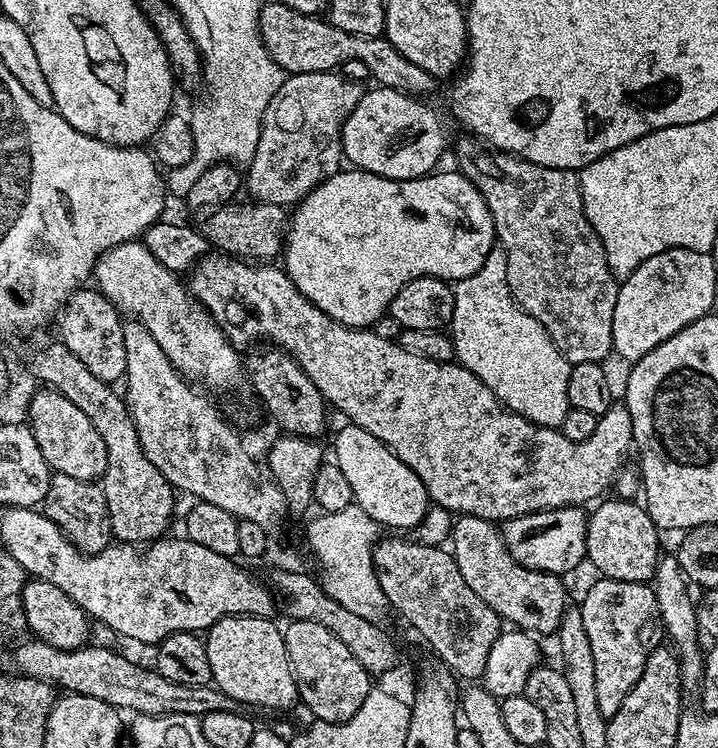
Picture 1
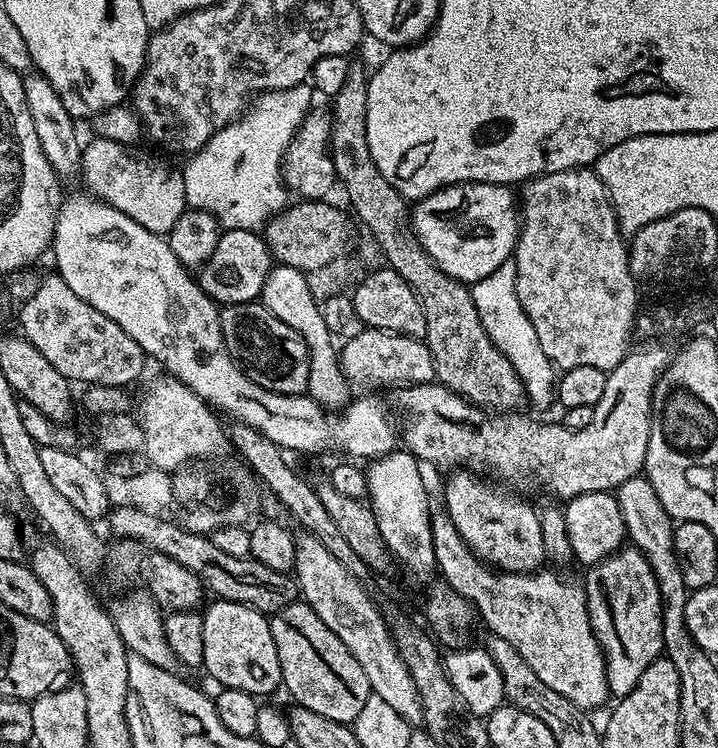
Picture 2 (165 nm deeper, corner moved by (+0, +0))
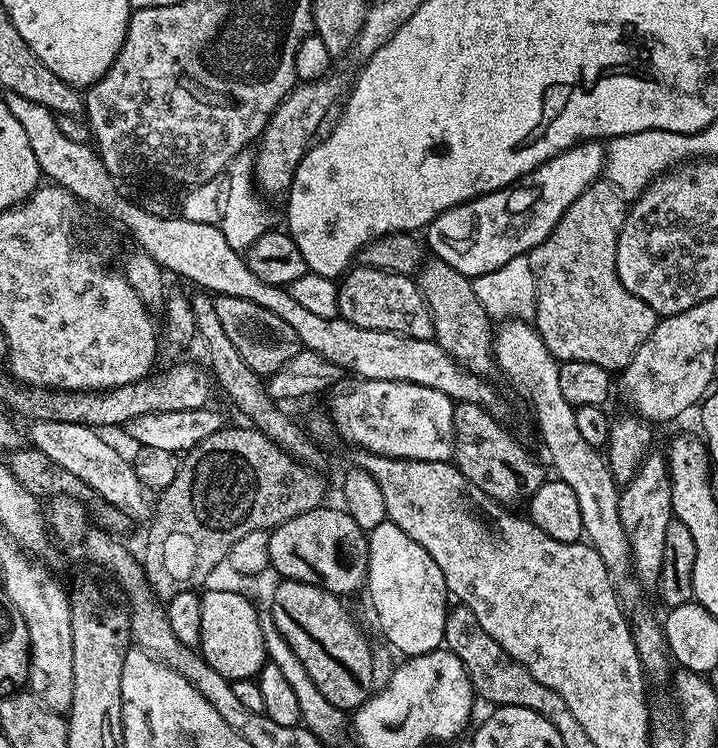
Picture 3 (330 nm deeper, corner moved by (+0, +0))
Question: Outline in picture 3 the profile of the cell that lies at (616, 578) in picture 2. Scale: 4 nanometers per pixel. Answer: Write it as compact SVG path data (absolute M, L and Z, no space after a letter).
M649 451L638 470L638 474L634 476L632 481L620 488L620 501L618 502L622 530L626 530L626 538L630 542L630 550L632 551L632 567L636 577L648 586L657 583L666 554L666 526L670 526L670 522L674 519L672 515L672 479L668 473L668 457L663 451L656 451Z

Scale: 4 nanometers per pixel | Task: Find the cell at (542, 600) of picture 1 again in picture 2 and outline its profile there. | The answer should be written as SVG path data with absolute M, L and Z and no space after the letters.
M452 470L447 476L443 507L458 534L462 534L462 542L478 559L502 572L535 572L543 565L540 563L545 563L540 513L535 507L503 492L508 490L495 483L487 484L485 477L475 471Z

